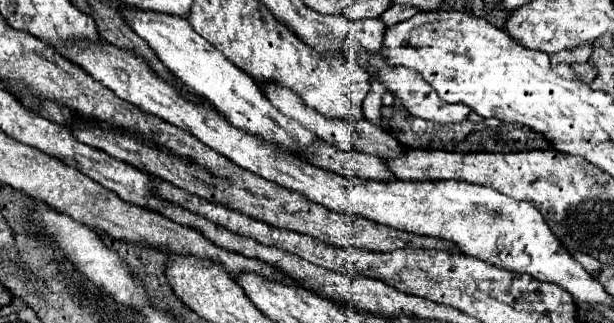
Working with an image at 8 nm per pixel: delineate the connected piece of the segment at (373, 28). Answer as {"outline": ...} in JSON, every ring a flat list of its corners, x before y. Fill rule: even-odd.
{"outline":[[365,18,351,22,351,34,359,40,363,48,367,48,373,54,381,48,383,32,385,32,385,24,381,22,381,18]]}

